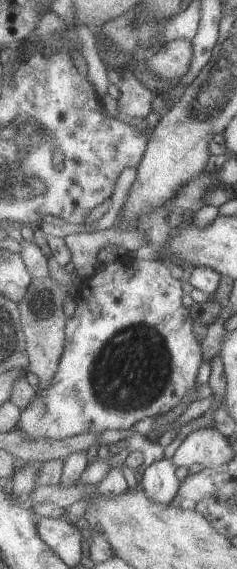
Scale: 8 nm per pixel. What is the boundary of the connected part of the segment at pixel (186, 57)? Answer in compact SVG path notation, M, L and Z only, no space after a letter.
M192 39L172 40L145 64L163 81L182 79L191 70L194 54Z

